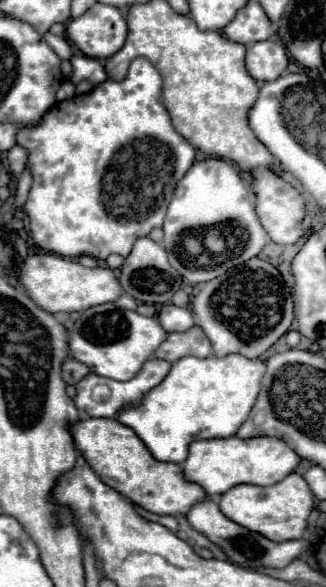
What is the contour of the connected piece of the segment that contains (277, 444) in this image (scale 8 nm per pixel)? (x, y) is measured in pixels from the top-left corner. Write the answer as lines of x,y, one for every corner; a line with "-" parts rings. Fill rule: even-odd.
237,436
231,438
209,438
199,440
189,446
189,456
183,462
183,472
189,482
199,484
209,496
225,494
229,488
237,484
257,484
257,486
271,486
283,480
287,474
295,472
299,466
301,456
295,454
293,448
281,438
261,436
241,440

